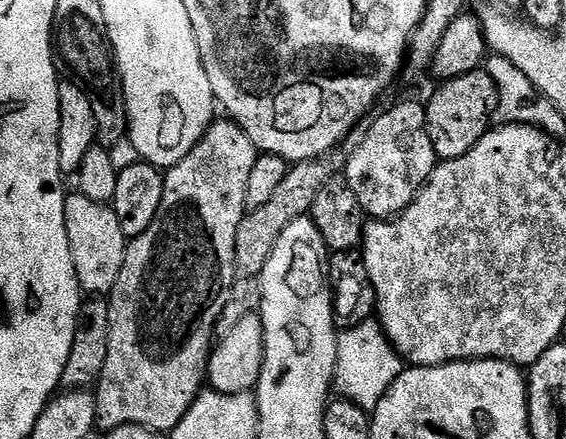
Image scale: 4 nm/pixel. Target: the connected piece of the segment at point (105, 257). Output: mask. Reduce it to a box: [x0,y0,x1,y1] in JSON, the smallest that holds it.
[65,193,129,296]

